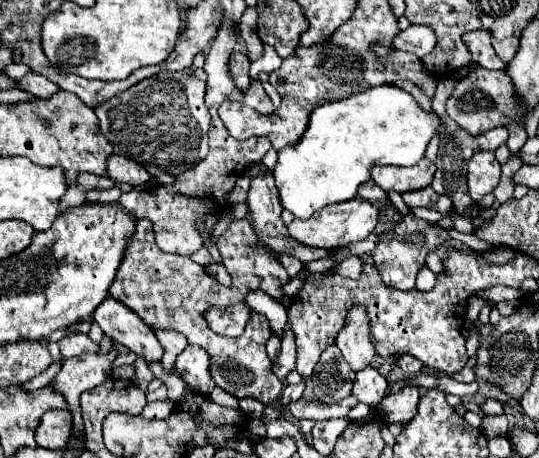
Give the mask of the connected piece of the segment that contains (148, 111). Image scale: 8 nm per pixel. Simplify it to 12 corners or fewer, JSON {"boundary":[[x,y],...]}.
{"boundary":[[202,68],[158,72],[94,108],[150,176],[208,152]]}

